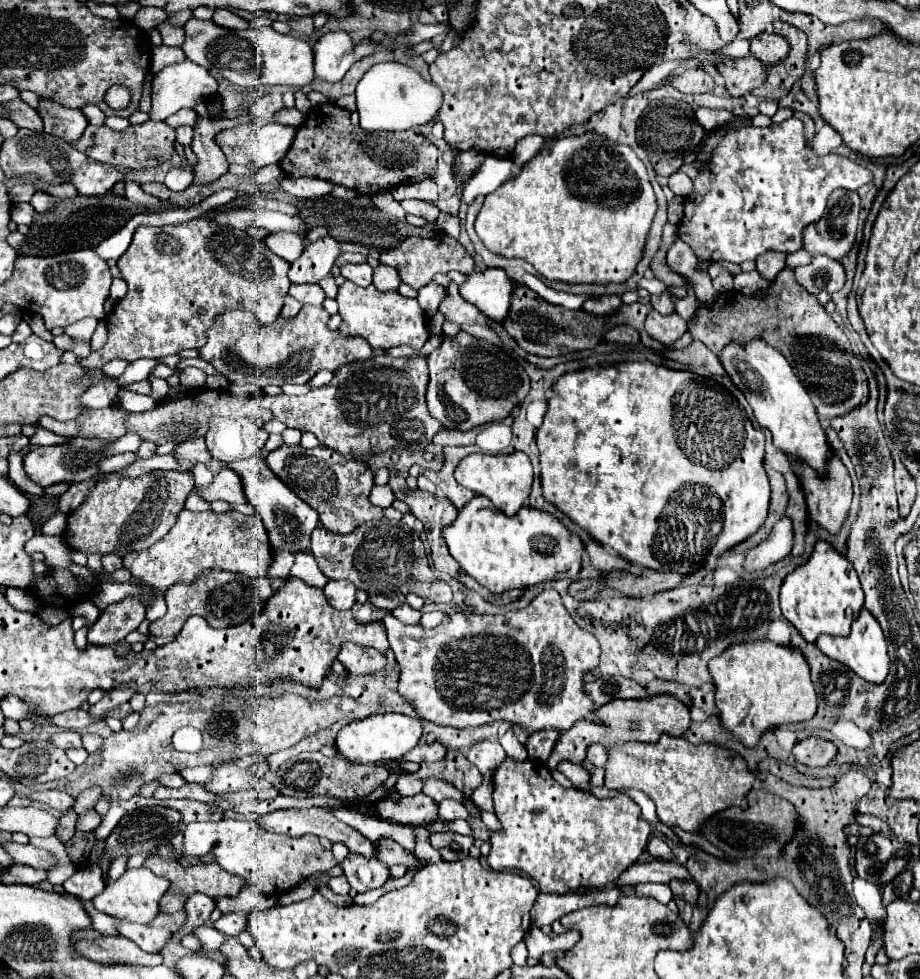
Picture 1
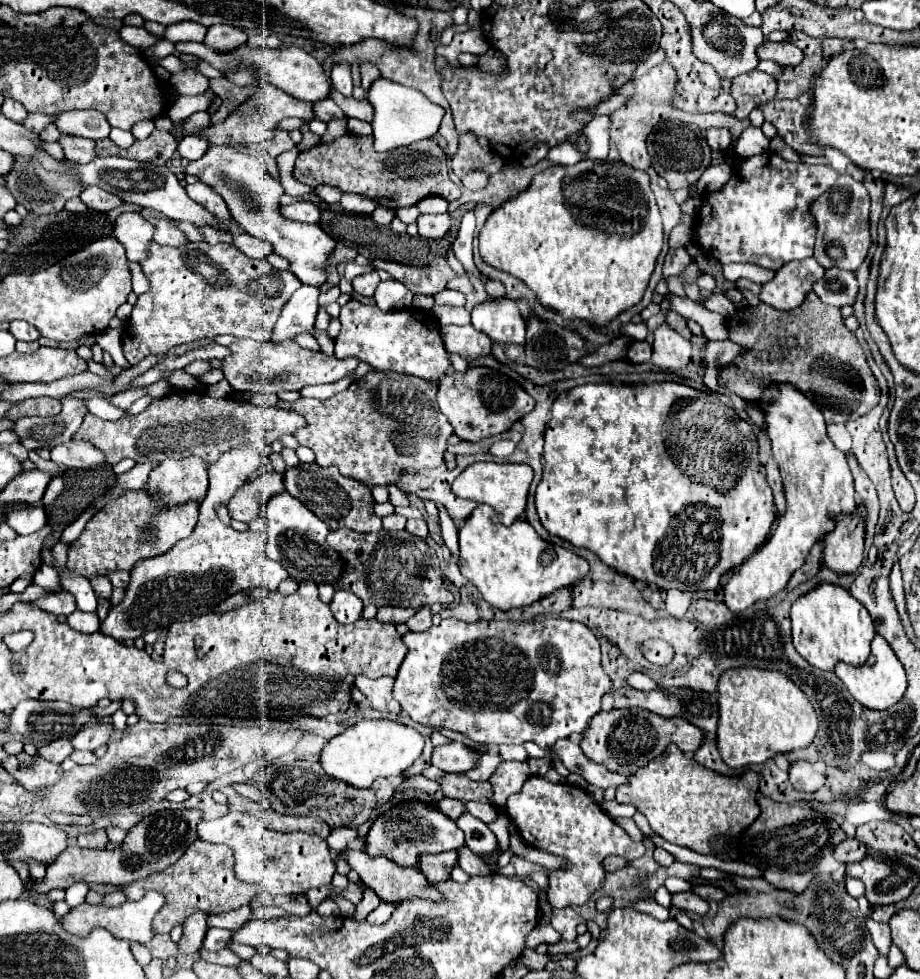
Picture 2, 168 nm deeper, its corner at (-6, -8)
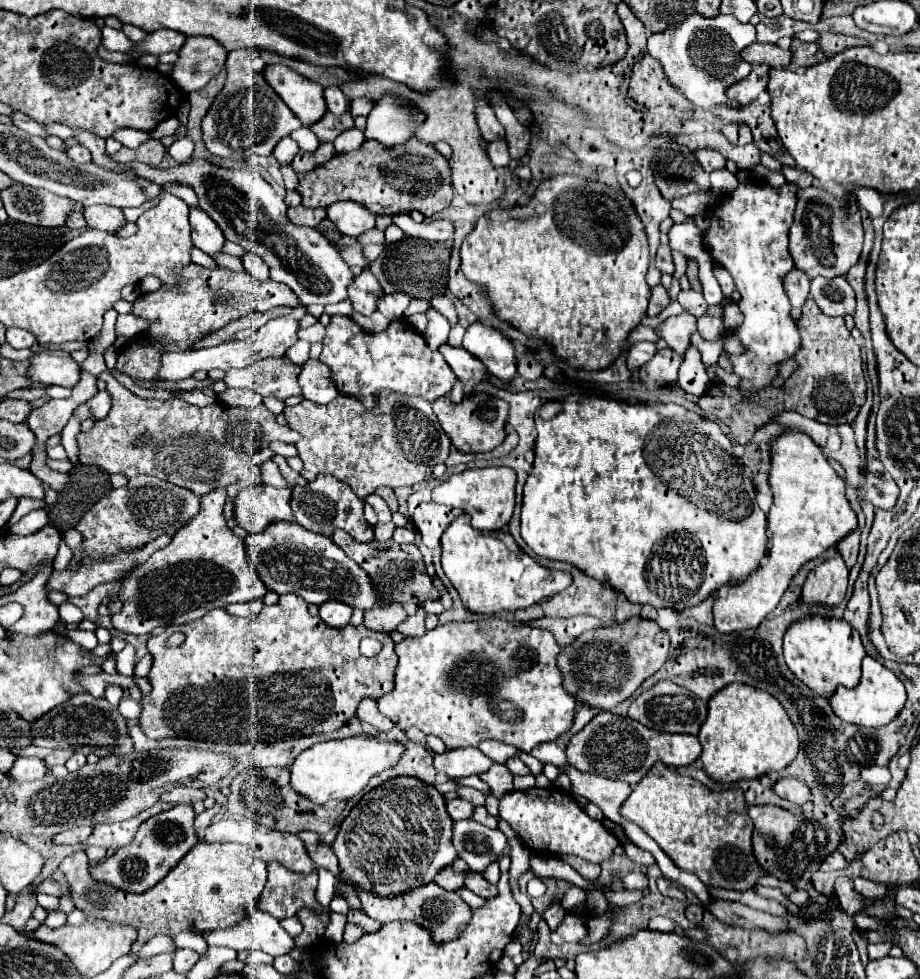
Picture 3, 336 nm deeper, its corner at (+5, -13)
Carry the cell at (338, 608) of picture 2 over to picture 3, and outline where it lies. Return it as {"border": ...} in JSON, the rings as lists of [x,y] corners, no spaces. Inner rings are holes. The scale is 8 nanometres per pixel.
{"border":[[[329,600],[329,602],[319,606],[321,620],[331,628],[345,628],[349,624],[349,620],[351,620],[351,614],[353,614],[353,608],[345,606],[345,604],[337,602],[337,600]]]}

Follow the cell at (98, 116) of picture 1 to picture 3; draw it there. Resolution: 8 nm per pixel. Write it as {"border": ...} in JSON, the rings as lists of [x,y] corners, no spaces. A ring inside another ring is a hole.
{"border":[[[75,130],[75,138],[81,146],[85,146],[93,162],[105,170],[121,173],[133,170],[137,176],[147,178],[157,184],[167,182],[185,182],[193,186],[195,194],[199,196],[199,206],[205,214],[209,214],[217,226],[223,230],[229,242],[243,246],[247,252],[253,252],[265,260],[271,270],[271,280],[289,286],[297,298],[309,304],[335,304],[347,298],[347,286],[353,282],[353,274],[349,266],[341,260],[337,250],[331,242],[321,236],[315,228],[303,230],[289,222],[287,226],[287,204],[283,198],[275,194],[275,190],[263,180],[263,176],[249,168],[249,170],[227,170],[209,164],[207,160],[193,160],[173,168],[151,168],[141,162],[126,164],[113,162],[105,152],[105,140],[93,136],[87,130]]]}

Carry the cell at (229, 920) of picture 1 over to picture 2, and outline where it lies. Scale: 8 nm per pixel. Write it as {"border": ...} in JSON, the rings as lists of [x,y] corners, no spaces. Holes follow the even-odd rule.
{"border":[[[208,929],[202,947],[210,951],[220,951],[228,947],[230,941],[232,941],[232,933],[228,933],[228,929]]]}

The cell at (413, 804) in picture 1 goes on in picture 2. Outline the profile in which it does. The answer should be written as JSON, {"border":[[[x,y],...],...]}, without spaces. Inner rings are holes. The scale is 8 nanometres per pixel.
{"border":[[[442,799],[442,801],[438,801],[438,805],[436,805],[448,819],[452,819],[452,821],[456,821],[462,813],[464,813],[464,803],[462,801],[458,801],[458,799]]]}

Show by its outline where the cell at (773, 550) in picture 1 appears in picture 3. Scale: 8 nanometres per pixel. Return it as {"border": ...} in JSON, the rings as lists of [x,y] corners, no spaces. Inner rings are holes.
{"border":[[[789,430],[775,440],[769,484],[773,490],[773,506],[767,516],[771,532],[767,564],[761,564],[747,580],[731,584],[729,594],[715,602],[715,628],[723,634],[757,628],[775,610],[791,578],[805,562],[815,560],[857,530],[857,514],[847,500],[845,480],[837,476],[821,448],[805,432]]]}

